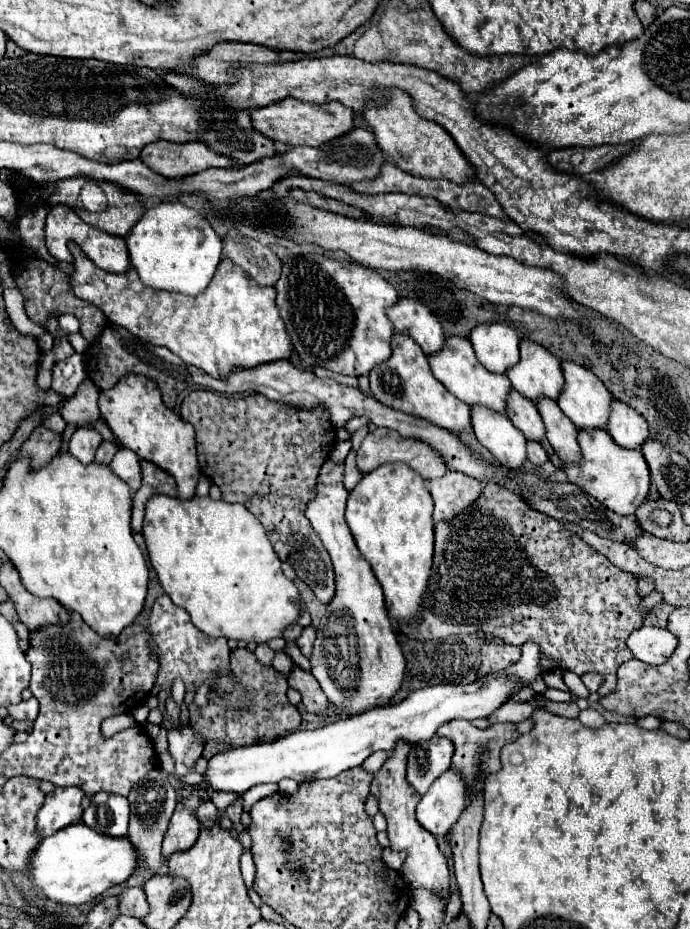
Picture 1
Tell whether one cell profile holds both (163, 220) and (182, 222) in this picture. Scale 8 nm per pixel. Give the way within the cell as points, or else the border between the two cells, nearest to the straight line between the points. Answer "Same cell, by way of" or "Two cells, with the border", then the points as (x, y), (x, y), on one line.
Same cell, by way of (173, 220)

